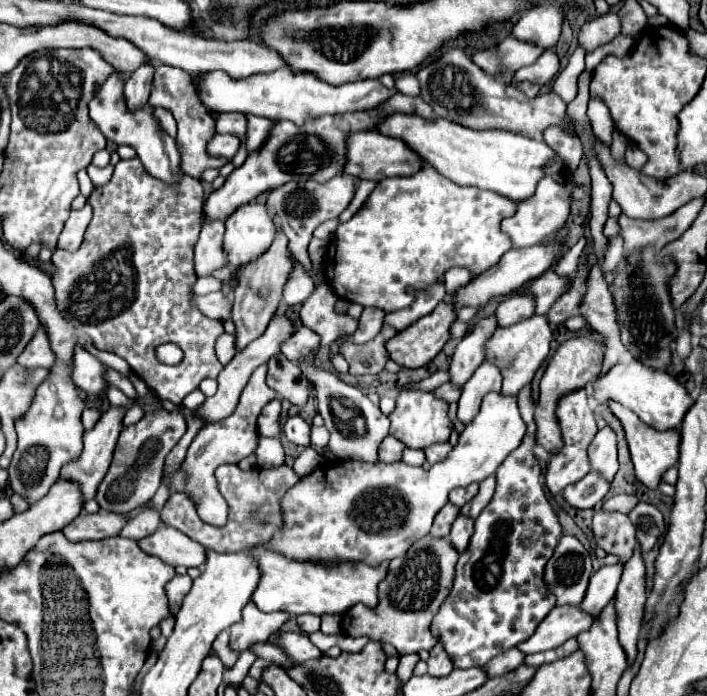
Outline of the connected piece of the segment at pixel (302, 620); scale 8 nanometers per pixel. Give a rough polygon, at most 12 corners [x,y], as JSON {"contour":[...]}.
{"contour":[[315,614],[297,616],[299,628],[307,634],[319,630]]}

